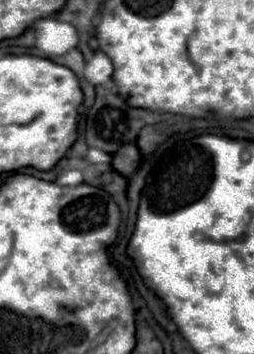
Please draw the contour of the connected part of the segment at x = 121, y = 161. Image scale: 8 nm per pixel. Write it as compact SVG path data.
M135 144L121 146L121 150L117 150L111 156L111 166L123 176L131 176L137 170L137 164L139 164L139 150Z

